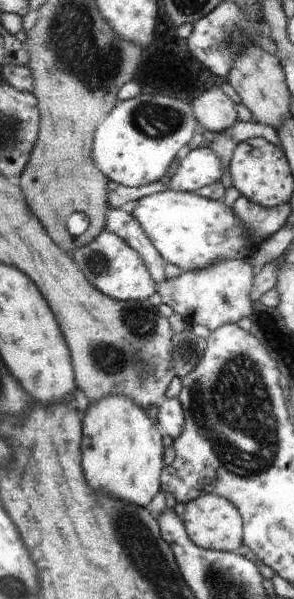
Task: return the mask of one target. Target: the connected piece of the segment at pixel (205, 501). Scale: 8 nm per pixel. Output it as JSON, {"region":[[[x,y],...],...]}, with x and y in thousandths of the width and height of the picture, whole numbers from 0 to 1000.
{"region":[[[690,825],[629,840],[622,858],[636,895],[663,912],[735,920],[806,918],[823,908],[823,865],[789,838],[745,826]]]}

